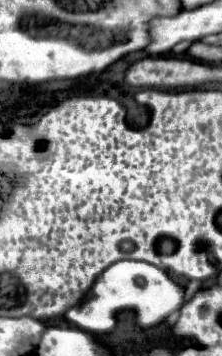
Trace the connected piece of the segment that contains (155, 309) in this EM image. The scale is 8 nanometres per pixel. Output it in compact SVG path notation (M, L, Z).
M117 261L95 279L91 293L87 293L79 305L71 307L65 313L65 319L83 331L105 335L115 329L117 315L121 311L133 311L141 327L153 327L163 323L173 311L181 307L183 293L185 289L171 281L169 275L155 265L145 261Z

